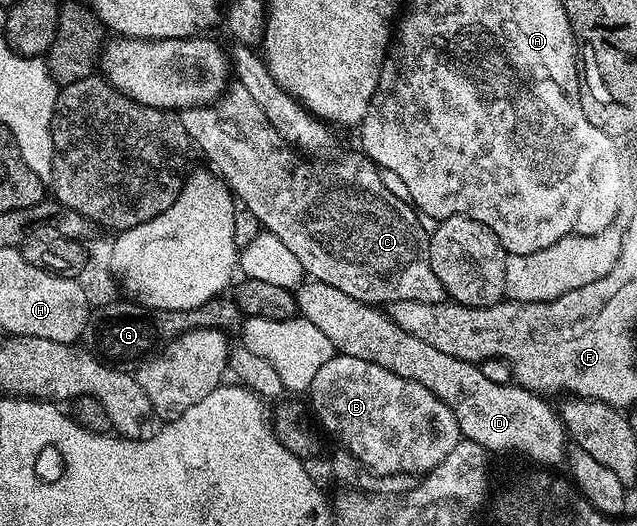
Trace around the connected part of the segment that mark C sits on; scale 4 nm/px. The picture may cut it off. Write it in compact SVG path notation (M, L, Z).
M238 84L230 85L215 102L205 106L193 106L189 110L180 111L179 117L183 128L187 128L187 136L195 143L196 149L197 146L201 149L202 156L210 162L208 165L216 171L221 181L228 186L229 191L233 193L234 199L240 205L242 202L265 225L262 227L268 233L279 236L279 240L283 244L287 244L288 250L295 255L295 260L299 260L302 271L312 281L331 284L331 288L339 288L339 292L347 292L347 296L355 296L355 300L370 304L388 304L399 300L419 300L423 304L435 304L436 302L446 301L447 295L443 284L439 280L439 276L435 276L435 272L431 268L429 238L427 237L427 230L421 227L422 219L419 217L418 211L406 199L391 196L391 192L387 192L387 184L383 184L381 179L381 170L370 158L365 157L364 153L361 153L357 158L345 158L345 162L338 163L338 167L328 169L327 172L316 173L303 160L301 162L293 162L294 147L289 145L283 136L272 127L272 124L268 122L267 116L264 115L263 108L251 98L250 93L245 88Z

